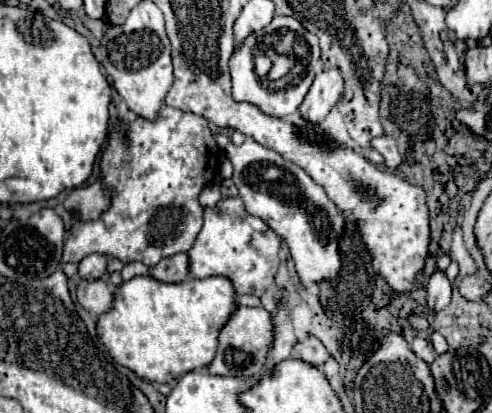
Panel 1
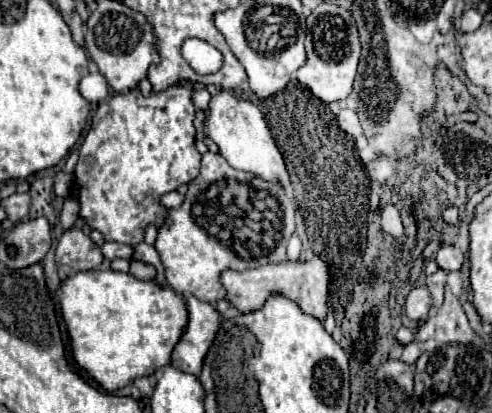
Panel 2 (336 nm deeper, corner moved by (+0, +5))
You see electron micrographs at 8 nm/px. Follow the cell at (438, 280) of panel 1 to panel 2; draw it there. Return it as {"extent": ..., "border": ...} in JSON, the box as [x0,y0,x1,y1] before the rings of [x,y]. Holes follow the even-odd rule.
{"extent":[406,286,432,320],"border":[[[418,286],[418,288],[412,288],[408,298],[406,298],[406,316],[412,318],[412,320],[422,320],[428,316],[430,308],[432,308],[432,296],[430,296],[430,290],[428,286]]]}

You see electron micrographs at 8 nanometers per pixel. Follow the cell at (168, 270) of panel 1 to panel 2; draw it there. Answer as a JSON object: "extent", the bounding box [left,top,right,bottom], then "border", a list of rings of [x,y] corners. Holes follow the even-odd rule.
{"extent":[130,262,156,280],"border":[[[130,262],[130,274],[140,278],[140,280],[154,280],[156,278],[156,268],[152,264],[144,264],[144,262]]]}

